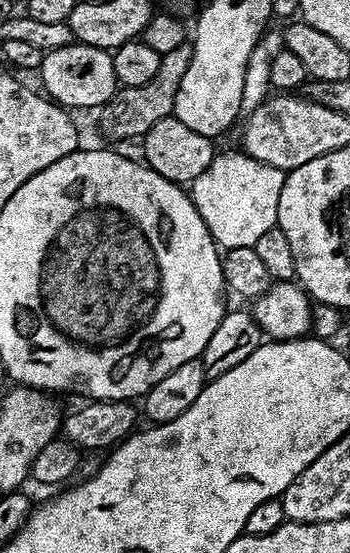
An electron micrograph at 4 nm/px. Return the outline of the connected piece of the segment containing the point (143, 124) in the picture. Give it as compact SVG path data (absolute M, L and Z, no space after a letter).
M185 43L161 56L158 72L154 74L154 79L150 79L150 83L142 83L142 87L121 88L116 92L109 101L99 106L101 131L116 141L128 141L131 137L140 139L150 131L150 127L154 127L154 123L173 116L178 87L182 83L182 75L186 75L191 58L191 44Z

